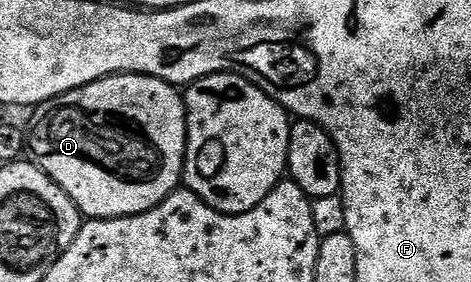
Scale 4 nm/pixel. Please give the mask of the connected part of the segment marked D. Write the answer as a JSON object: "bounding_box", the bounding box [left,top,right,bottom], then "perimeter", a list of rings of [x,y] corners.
{"bounding_box":[27,74,185,219],"perimeter":[[[113,74],[44,102],[27,134],[32,161],[71,200],[86,219],[126,218],[155,208],[182,185],[185,172],[185,99],[182,91],[146,74]]]}

